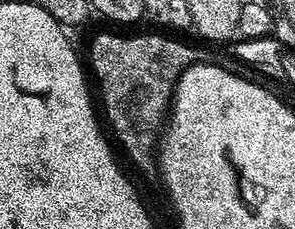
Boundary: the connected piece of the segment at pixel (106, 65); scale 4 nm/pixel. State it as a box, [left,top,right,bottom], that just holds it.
[93,35,199,171]

